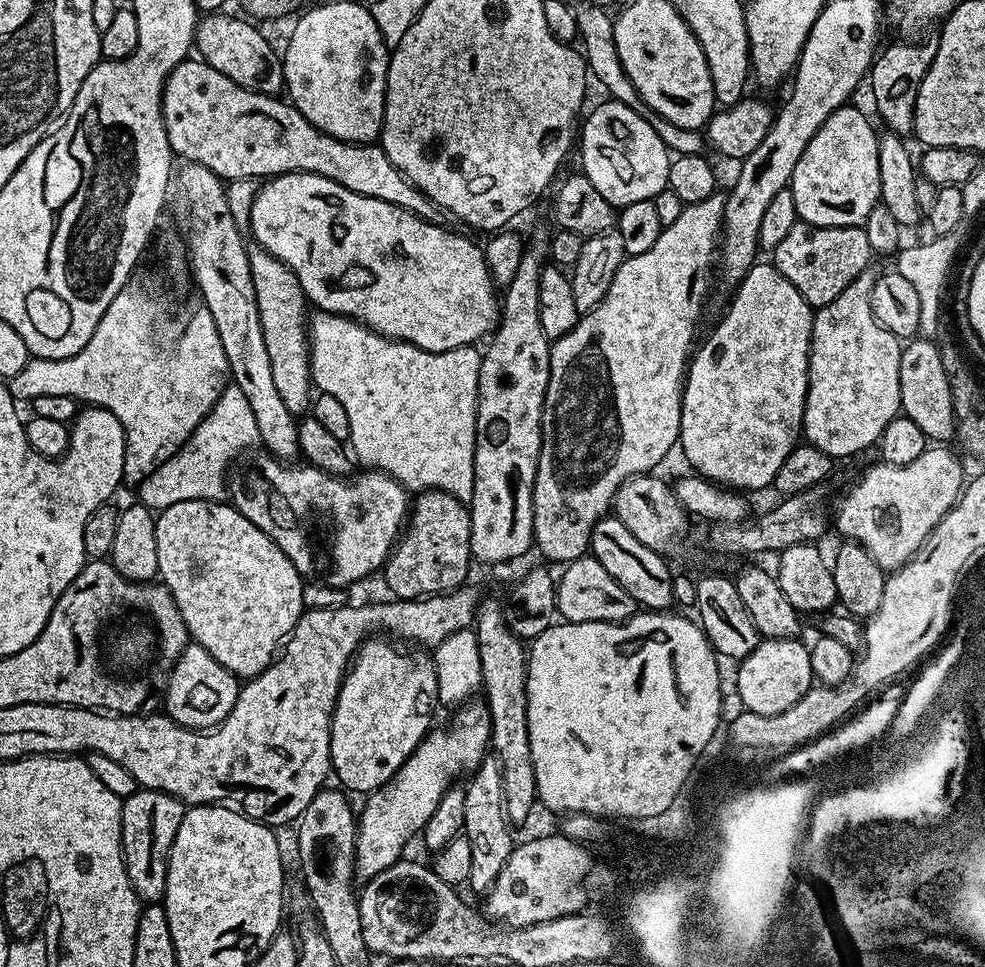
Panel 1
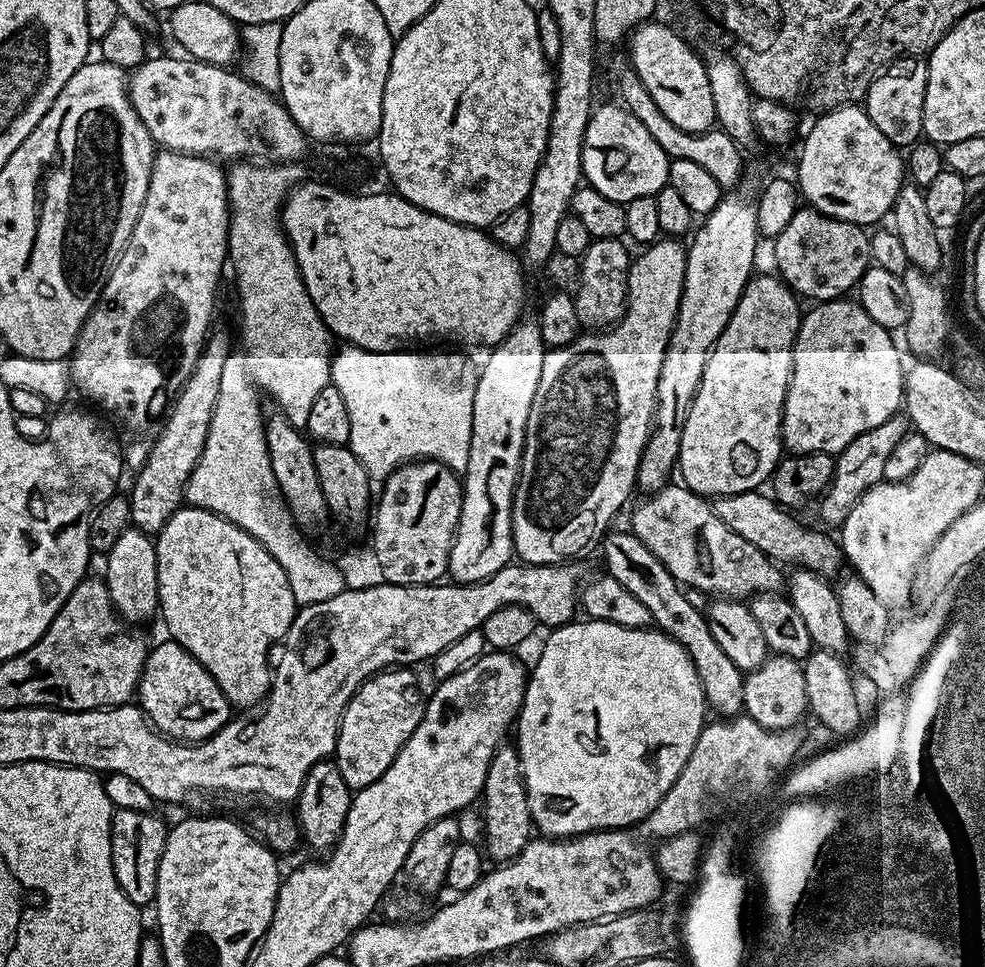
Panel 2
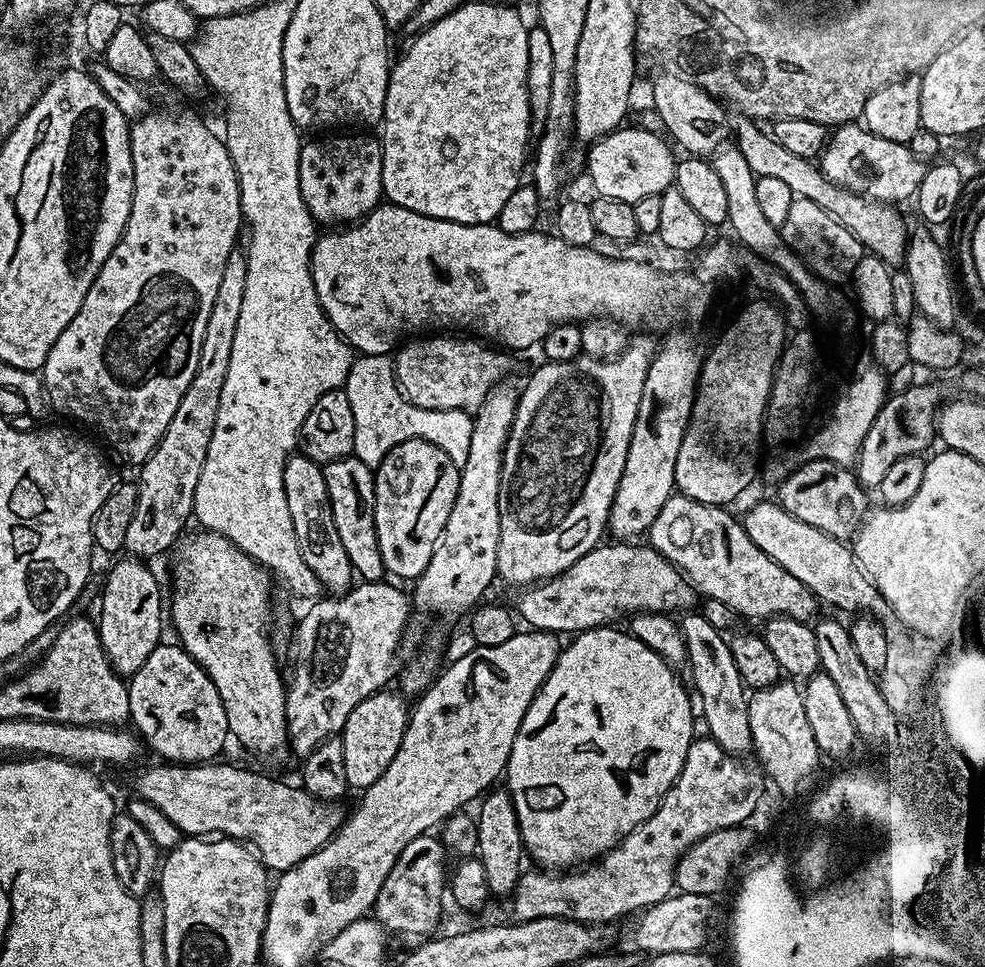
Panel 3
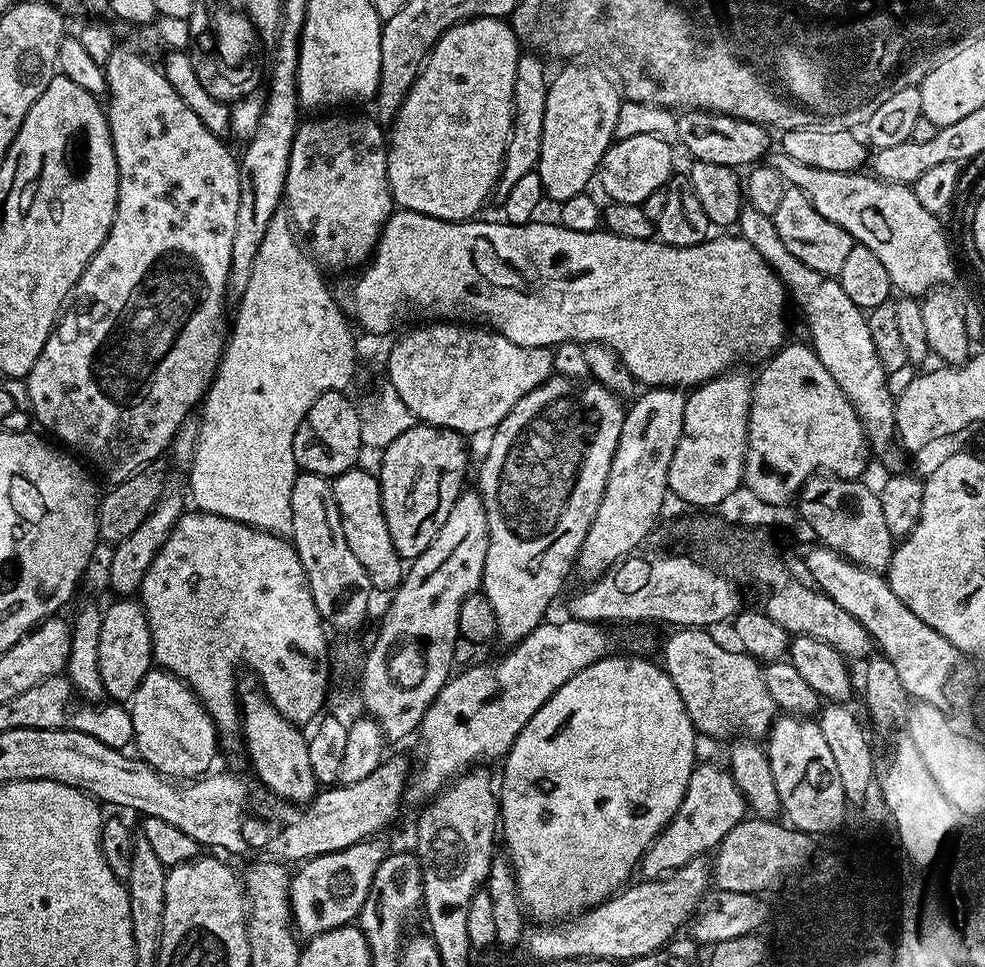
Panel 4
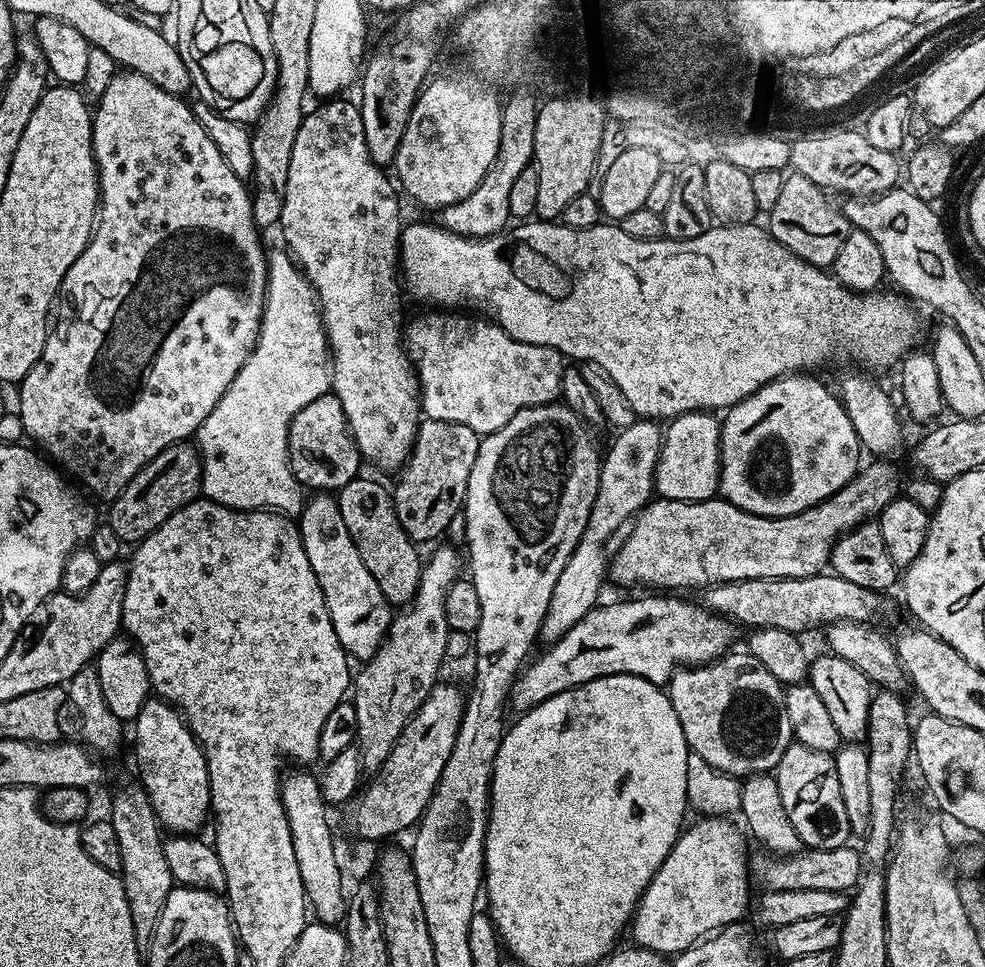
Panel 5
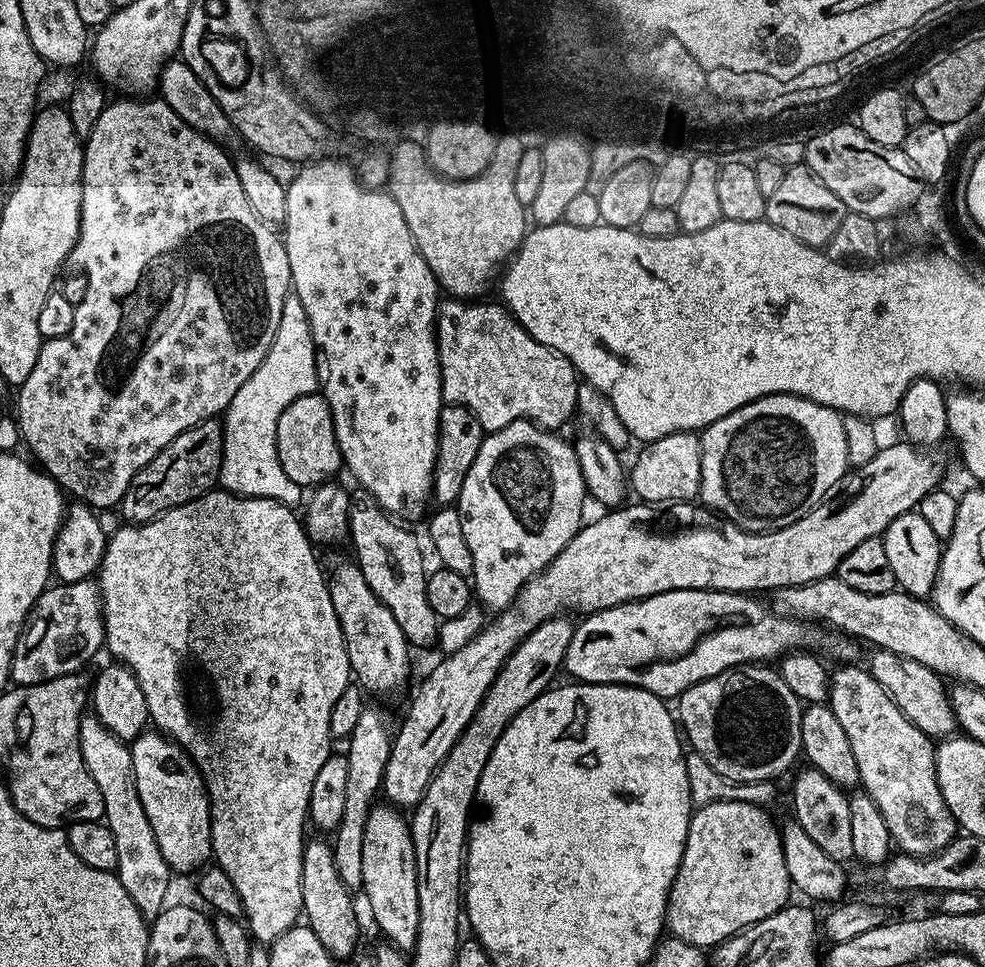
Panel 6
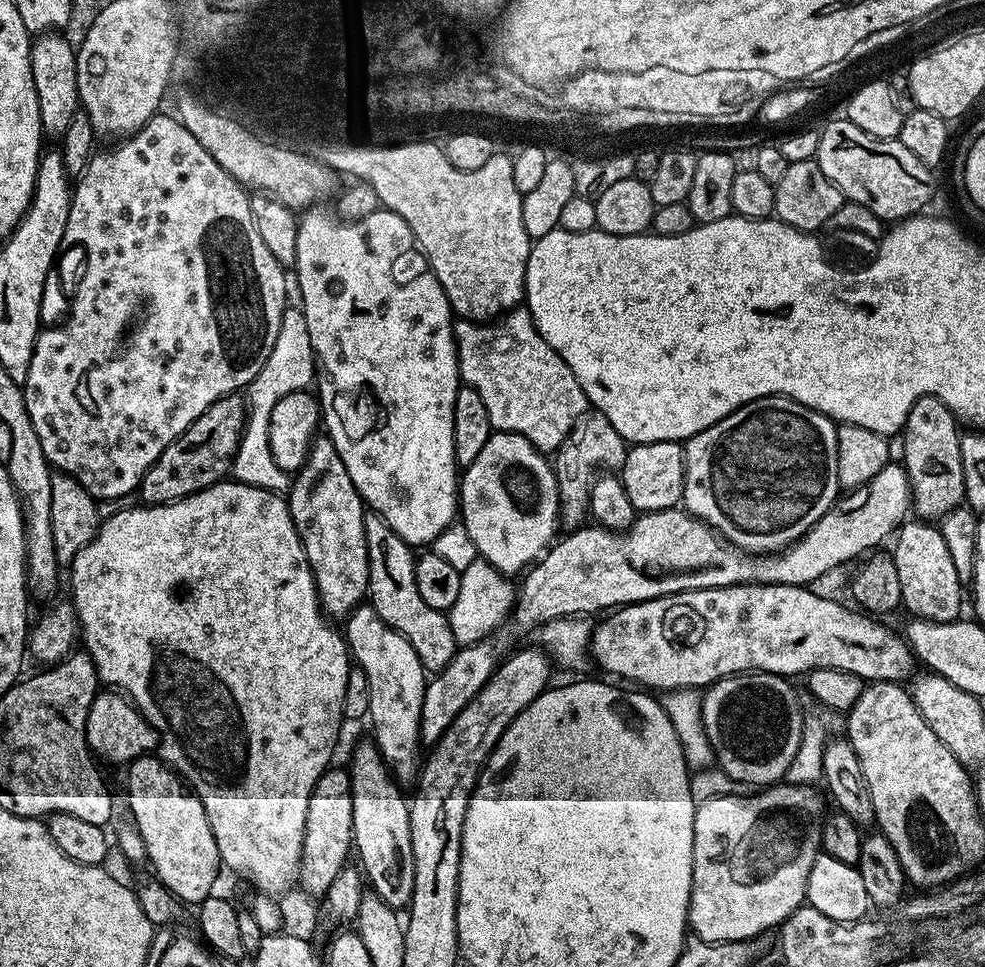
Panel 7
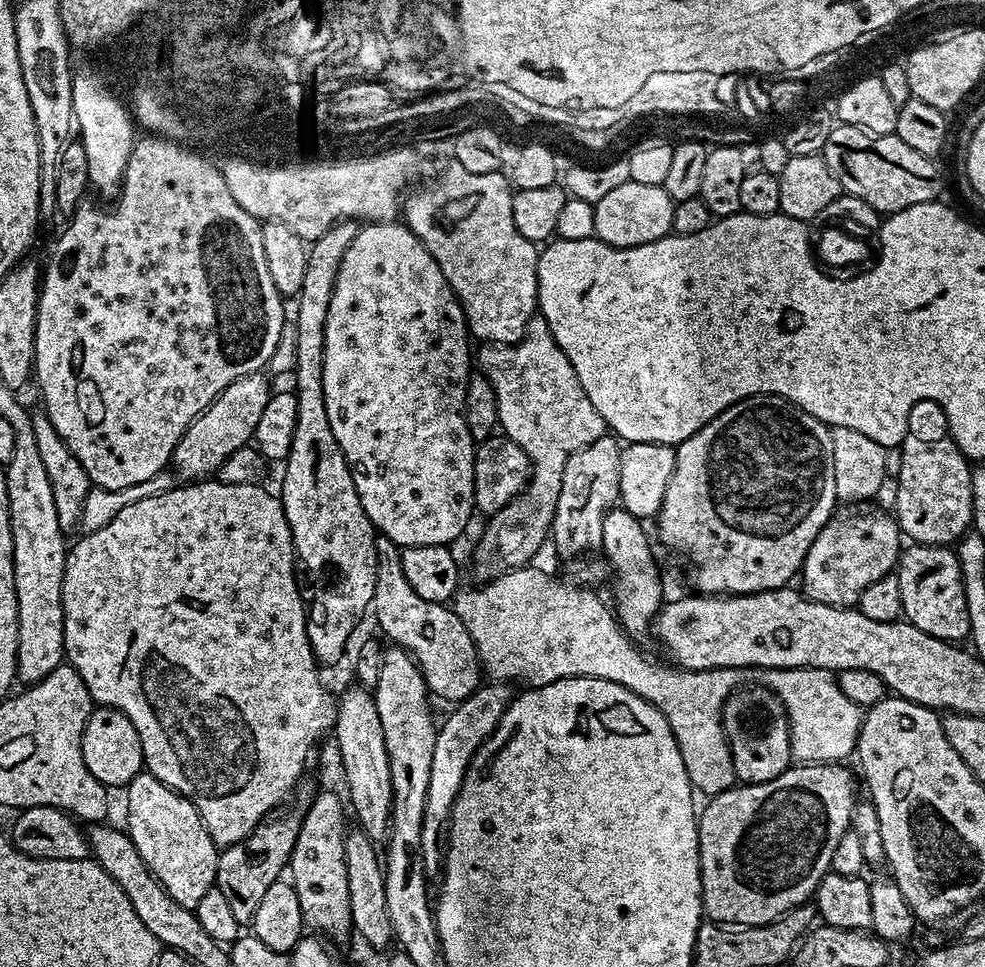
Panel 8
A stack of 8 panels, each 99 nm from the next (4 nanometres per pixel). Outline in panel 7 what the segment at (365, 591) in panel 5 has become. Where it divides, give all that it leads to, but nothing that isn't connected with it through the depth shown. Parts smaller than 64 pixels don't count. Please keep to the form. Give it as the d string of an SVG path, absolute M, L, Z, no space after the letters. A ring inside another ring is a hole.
M365 602L346 617L342 632L350 649L355 667L366 674L370 706L367 719L372 720L374 743L380 749L384 763L401 785L411 785L417 779L422 764L420 719L422 698L426 683L426 670L410 642L398 630L391 628L382 617Z

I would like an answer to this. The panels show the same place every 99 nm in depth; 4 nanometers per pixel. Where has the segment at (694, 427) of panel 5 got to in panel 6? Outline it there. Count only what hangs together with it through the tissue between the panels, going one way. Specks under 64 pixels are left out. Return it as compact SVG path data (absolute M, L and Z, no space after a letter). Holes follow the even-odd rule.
M675 432L666 438L658 438L645 443L636 460L636 465L630 468L630 488L633 493L637 492L641 501L657 504L666 502L671 504L674 500L695 501L700 494L702 482L702 454L700 453L700 437L696 432Z

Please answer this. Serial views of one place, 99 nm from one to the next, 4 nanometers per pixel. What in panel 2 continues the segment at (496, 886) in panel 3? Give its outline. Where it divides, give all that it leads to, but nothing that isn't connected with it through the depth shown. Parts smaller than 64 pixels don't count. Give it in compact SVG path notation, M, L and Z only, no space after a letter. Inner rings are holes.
M503 743L487 771L482 805L484 804L484 845L485 853L495 863L507 863L525 849L534 834L532 815L528 809L528 795L525 792L524 776L520 770L519 751L515 745Z

